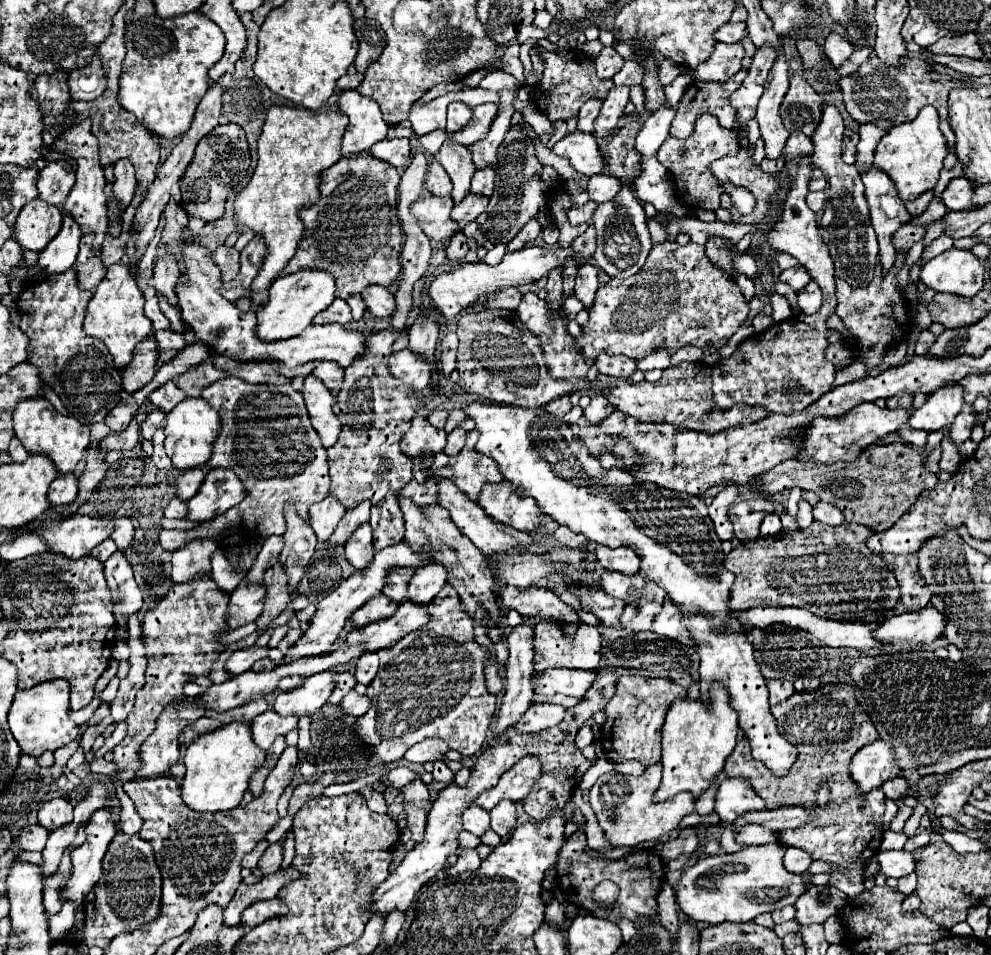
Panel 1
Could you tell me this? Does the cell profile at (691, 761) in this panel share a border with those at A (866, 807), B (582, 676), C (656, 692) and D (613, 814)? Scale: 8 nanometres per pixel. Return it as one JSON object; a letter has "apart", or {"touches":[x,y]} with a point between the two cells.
{"A":{"touches":[729,755]},"B":"apart","C":{"touches":[664,722]},"D":{"touches":[673,795]}}

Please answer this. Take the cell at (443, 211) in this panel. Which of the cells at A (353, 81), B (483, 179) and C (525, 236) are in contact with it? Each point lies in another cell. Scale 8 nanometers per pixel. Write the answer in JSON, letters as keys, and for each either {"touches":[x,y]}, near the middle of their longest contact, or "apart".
{"A":"apart","B":"apart","C":"apart"}

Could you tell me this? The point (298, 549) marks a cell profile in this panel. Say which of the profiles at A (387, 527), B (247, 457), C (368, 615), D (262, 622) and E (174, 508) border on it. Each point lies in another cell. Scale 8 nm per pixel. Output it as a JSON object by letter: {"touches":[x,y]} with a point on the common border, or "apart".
{"A":"apart","B":{"touches":[295,512]},"C":"apart","D":{"touches":[286,575]},"E":"apart"}

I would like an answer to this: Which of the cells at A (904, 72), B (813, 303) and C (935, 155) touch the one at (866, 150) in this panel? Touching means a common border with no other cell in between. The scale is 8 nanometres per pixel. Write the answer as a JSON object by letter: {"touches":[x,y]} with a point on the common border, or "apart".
{"A":{"touches":[874,124]},"B":"apart","C":{"touches":[876,147]}}

